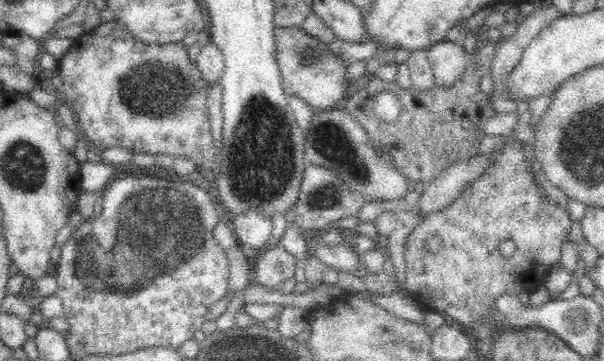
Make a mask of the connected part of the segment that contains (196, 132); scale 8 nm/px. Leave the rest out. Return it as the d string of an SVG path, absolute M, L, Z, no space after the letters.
M115 19L86 31L80 38L57 63L58 77L62 81L60 99L72 112L76 127L82 131L93 152L122 148L133 154L168 155L174 160L186 157L195 164L203 179L206 175L212 179L216 149L206 107L208 86L190 61L188 47L182 42L165 45L143 43Z

